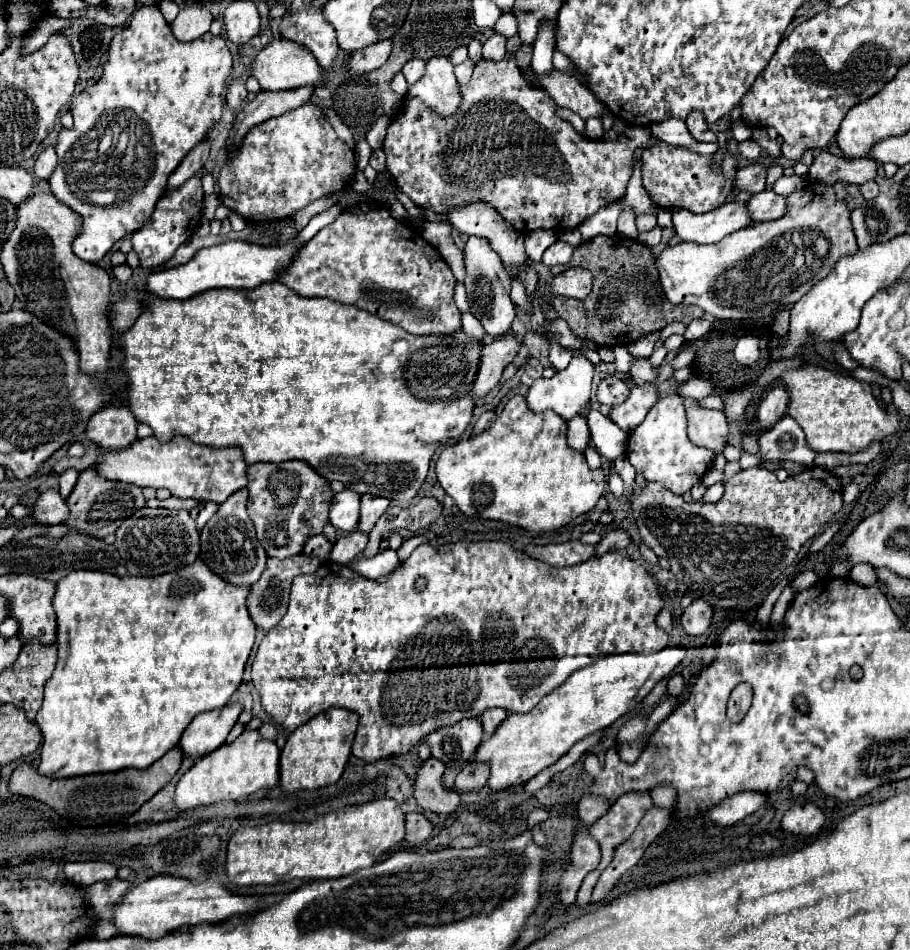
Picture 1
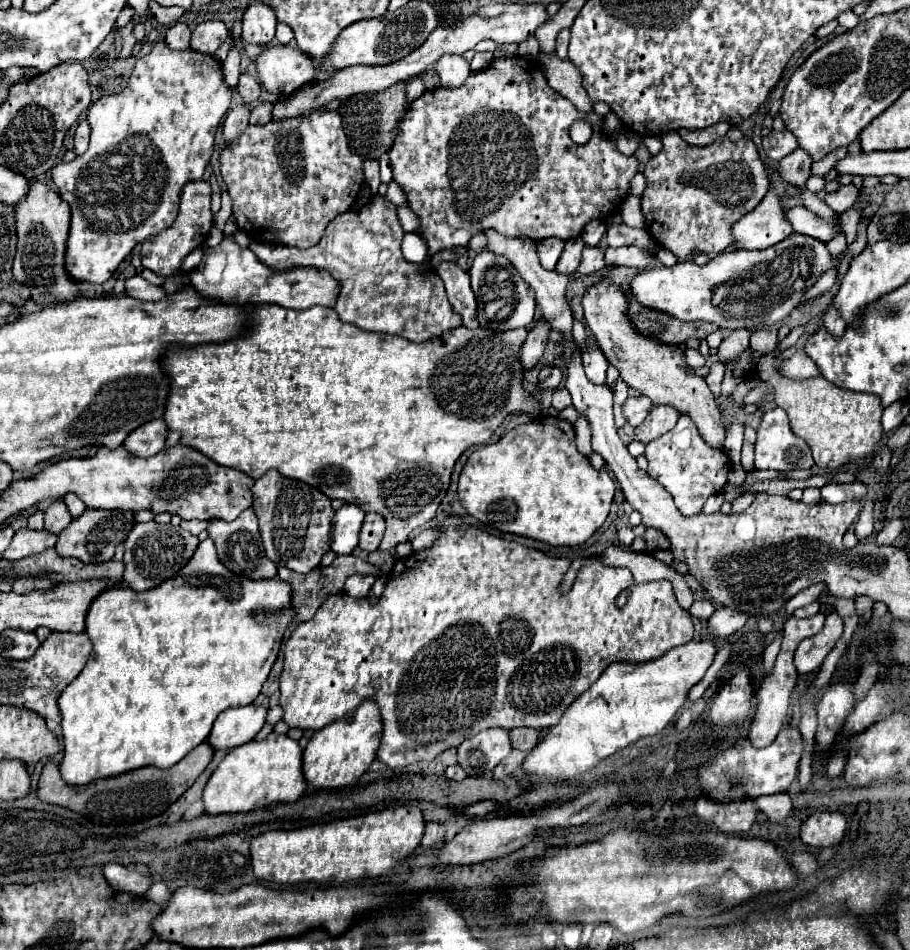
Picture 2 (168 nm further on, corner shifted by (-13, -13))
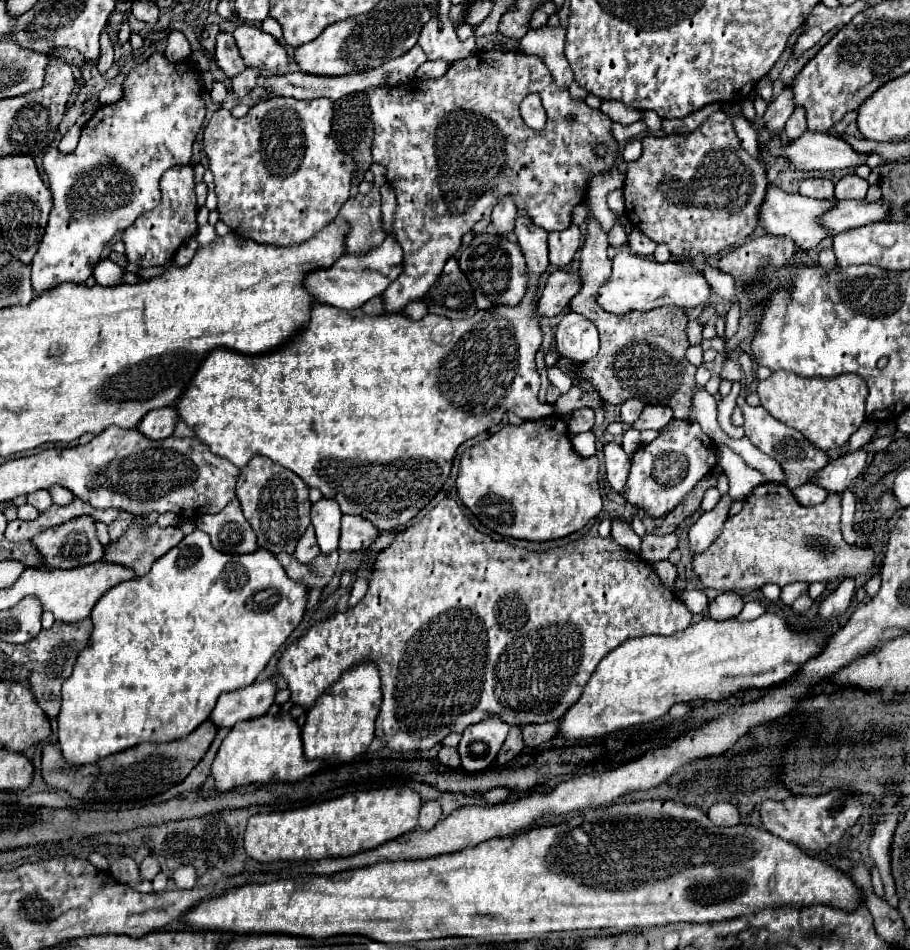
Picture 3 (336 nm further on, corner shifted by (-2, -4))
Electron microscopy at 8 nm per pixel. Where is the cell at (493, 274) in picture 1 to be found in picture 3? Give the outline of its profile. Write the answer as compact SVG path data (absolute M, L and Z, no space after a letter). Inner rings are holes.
M494 233L476 235L474 241L462 251L458 265L462 273L472 281L476 309L490 309L496 305L516 307L528 291L528 271L524 255L518 249L518 243L506 237L496 237Z

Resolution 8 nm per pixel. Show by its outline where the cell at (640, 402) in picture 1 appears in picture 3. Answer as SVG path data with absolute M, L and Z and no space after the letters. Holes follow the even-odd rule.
M646 405L642 415L638 417L638 421L632 423L632 429L642 431L642 429L664 429L668 425L668 421L672 419L672 409L666 409L662 405Z

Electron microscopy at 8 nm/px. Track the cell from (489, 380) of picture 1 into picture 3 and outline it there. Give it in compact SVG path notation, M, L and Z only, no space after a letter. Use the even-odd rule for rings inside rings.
M562 269L552 271L536 303L536 311L534 311L536 317L544 319L562 313L578 289L580 289L580 275L566 273Z

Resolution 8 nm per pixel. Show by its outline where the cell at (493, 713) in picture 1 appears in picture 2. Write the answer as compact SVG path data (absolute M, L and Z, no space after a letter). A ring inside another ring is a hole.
M529 728L511 730L511 744L513 744L513 748L523 750L523 752L533 750L533 746L537 746L539 738L541 738L541 730L529 730Z

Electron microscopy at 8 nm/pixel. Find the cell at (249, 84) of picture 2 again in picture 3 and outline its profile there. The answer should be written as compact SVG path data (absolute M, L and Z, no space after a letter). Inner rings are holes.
M218 33L216 37L216 63L230 79L246 69L238 53L238 47L234 45L234 37L230 33Z

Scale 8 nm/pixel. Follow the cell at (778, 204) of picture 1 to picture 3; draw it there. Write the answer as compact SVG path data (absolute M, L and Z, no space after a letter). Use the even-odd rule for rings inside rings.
M834 199L832 209L828 209L820 217L820 225L830 235L838 235L842 231L850 231L850 229L858 229L862 225L882 221L882 217L886 217L886 203L882 199L876 203Z

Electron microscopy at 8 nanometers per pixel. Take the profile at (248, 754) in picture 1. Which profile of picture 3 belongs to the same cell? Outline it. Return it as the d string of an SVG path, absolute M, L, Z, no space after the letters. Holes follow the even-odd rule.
M262 715L250 721L242 721L222 741L218 755L212 763L214 789L224 793L240 785L268 783L268 781L300 781L318 771L324 761L308 761L302 753L300 727L290 715Z

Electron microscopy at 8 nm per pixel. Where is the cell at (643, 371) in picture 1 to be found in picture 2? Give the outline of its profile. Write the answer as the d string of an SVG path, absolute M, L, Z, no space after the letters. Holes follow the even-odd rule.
M597 282L593 286L587 288L585 296L583 296L583 310L585 310L585 324L589 326L589 330L593 332L595 340L599 340L601 350L605 350L605 356L609 360L609 364L613 364L619 372L621 372L621 380L639 390L641 394L645 394L647 398L651 398L651 402L655 406L659 404L673 404L673 408L677 408L681 414L687 414L699 428L701 436L705 438L705 442L709 442L715 448L723 448L725 442L725 428L721 426L721 412L713 400L711 390L705 384L705 378L697 376L685 362L685 348L677 346L677 344L665 344L665 342L657 342L655 338L649 336L641 336L641 332L637 332L633 328L633 324L629 322L629 302L625 292L611 282Z

